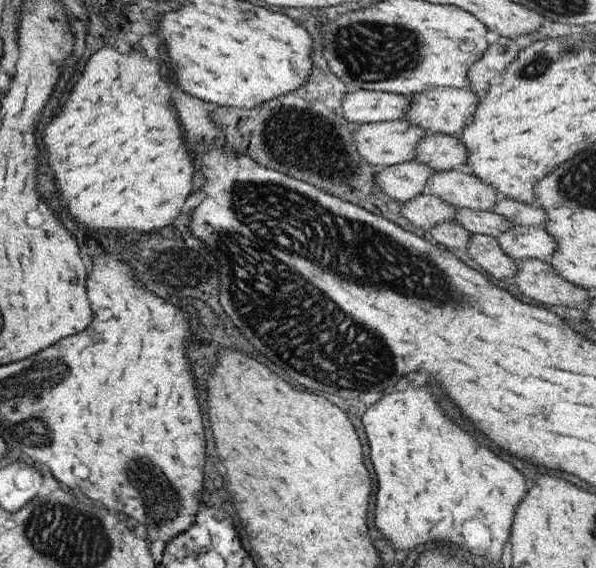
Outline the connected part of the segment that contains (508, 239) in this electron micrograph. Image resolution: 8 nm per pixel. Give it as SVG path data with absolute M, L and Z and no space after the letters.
M511 225L495 237L499 247L514 260L545 260L555 251L555 241L539 226Z

